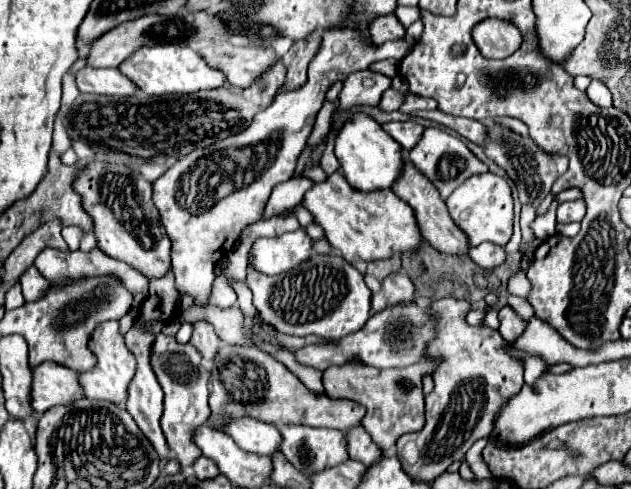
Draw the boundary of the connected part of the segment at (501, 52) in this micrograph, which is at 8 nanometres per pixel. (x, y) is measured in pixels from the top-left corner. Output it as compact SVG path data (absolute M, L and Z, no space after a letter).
M485 18L473 26L473 42L485 58L507 58L523 44L523 34L509 20Z

